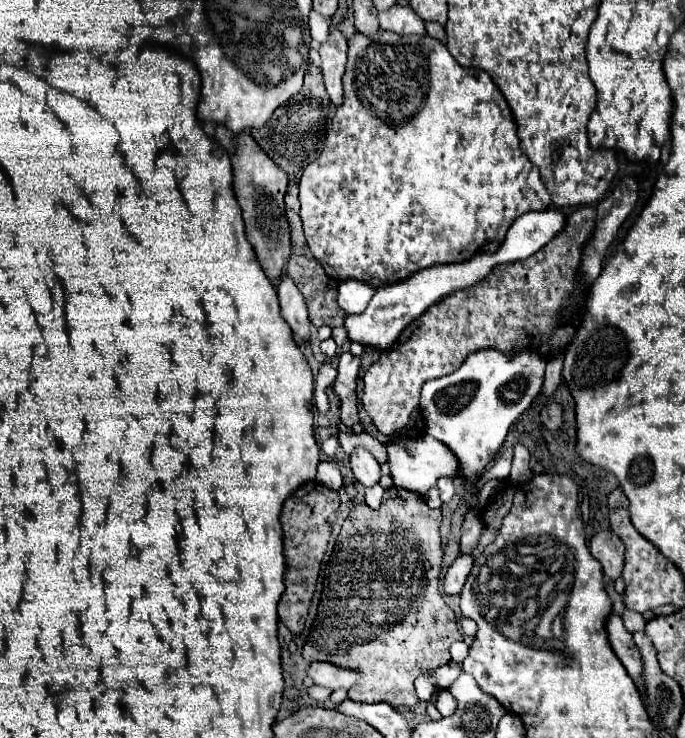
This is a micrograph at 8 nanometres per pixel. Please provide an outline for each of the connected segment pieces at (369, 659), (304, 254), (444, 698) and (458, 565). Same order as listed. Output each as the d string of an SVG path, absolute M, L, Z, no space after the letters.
M403 488L385 490L379 510L371 510L367 504L357 504L343 522L313 596L313 610L309 610L307 620L313 622L313 626L303 646L303 660L325 660L337 666L357 668L361 672L361 682L349 690L349 698L355 702L415 706L417 696L409 694L415 694L413 680L417 674L447 664L451 660L449 646L455 640L463 640L455 612L443 602L439 592L443 556L439 524L441 510L429 508L419 494Z
M289 184L287 194L285 194L285 210L287 210L287 220L291 226L291 242L293 242L293 254L291 254L291 262L287 264L287 276L291 276L291 280L295 282L295 286L301 290L301 294L307 300L307 308L309 308L309 320L313 326L343 326L345 320L345 312L339 308L337 304L337 290L329 288L329 276L325 274L323 266L315 260L315 256L311 254L307 242L305 242L305 234L303 234L303 224L299 218L299 198L297 198L297 188L299 184Z
M443 688L437 692L435 708L441 712L441 716L451 716L457 710L457 700L451 696L451 692L447 688Z
M463 554L447 568L445 578L443 578L443 590L447 594L459 594L467 574L471 572L471 568L475 564L475 558L469 554Z

